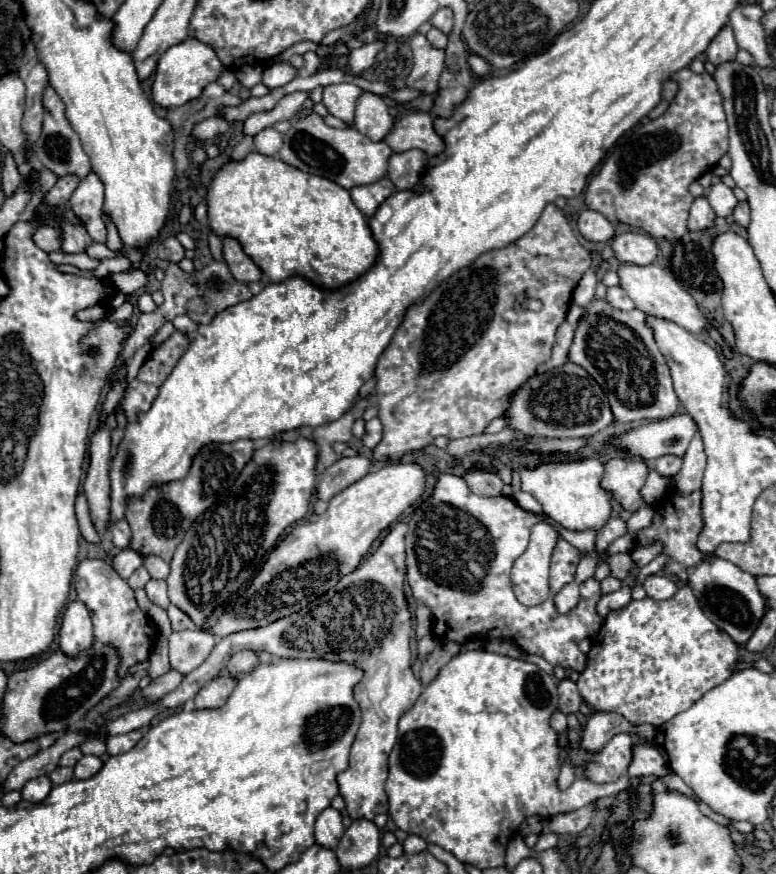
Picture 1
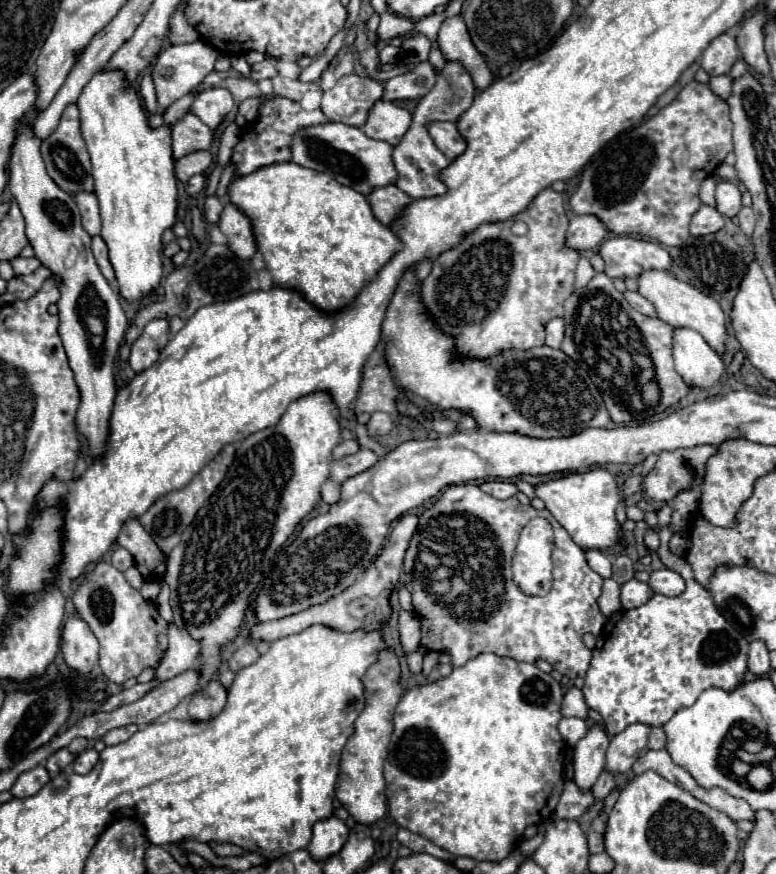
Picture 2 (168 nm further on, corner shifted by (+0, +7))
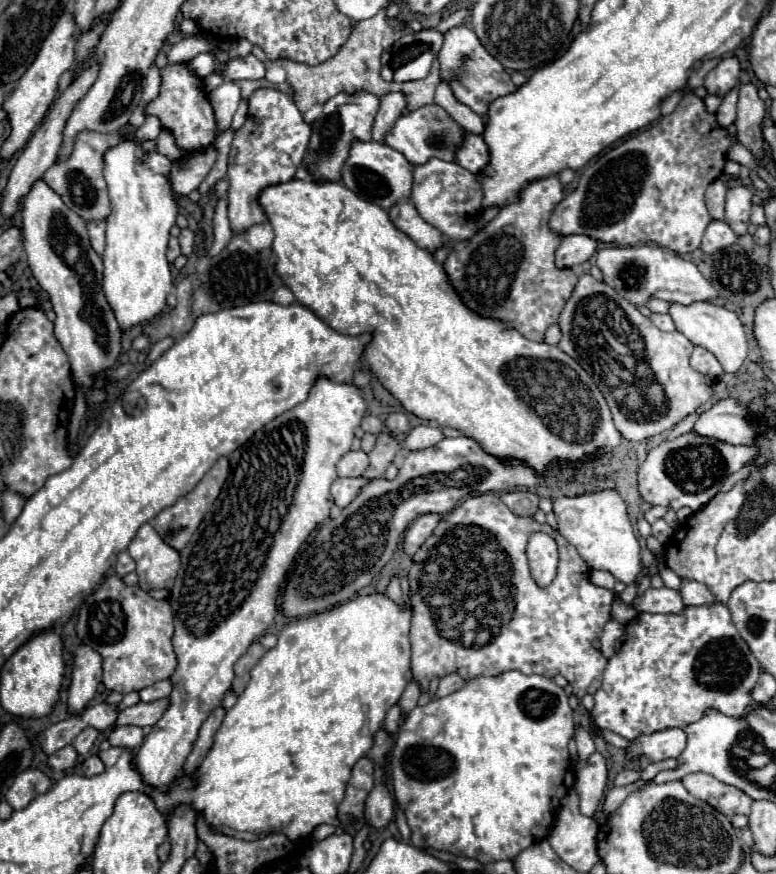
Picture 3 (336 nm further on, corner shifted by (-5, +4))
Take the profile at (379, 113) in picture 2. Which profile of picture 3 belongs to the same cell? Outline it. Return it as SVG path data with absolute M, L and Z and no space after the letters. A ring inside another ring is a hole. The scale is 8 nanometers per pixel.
M431 103L415 111L403 113L397 119L393 131L385 137L385 143L393 147L395 151L403 153L411 165L423 165L433 157L443 159L443 161L455 161L457 151L463 147L465 135L467 131L457 121L453 121L445 109L441 109L437 103Z

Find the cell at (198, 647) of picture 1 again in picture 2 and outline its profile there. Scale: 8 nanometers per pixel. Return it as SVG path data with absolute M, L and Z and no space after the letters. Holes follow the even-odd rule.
M170 624L168 628L168 650L156 670L158 680L170 680L188 668L194 668L200 660L200 640L192 638L188 630Z

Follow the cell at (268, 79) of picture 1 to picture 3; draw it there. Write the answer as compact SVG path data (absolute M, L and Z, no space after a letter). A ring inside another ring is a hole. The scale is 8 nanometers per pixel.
M249 53L247 57L229 59L227 63L221 65L221 69L217 69L217 73L223 79L233 79L233 81L239 81L239 79L261 79L261 77L265 77L265 65L257 57L253 57Z

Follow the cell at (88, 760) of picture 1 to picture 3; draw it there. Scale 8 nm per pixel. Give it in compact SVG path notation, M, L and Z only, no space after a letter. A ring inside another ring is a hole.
M91 755L85 763L83 763L83 771L87 777L93 777L93 775L99 775L105 771L105 765L101 763L101 759L97 755Z

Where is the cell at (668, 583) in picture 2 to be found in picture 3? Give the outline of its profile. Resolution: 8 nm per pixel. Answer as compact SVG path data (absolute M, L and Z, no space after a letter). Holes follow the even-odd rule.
M683 579L679 591L681 591L683 599L685 599L685 605L695 605L695 607L701 607L701 605L717 605L717 599L713 597L713 593L703 583Z

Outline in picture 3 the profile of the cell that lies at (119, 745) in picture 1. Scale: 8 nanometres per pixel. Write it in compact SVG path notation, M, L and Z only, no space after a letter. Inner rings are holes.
M115 727L109 735L109 743L113 747L123 747L129 751L137 751L143 743L143 729L141 727Z

